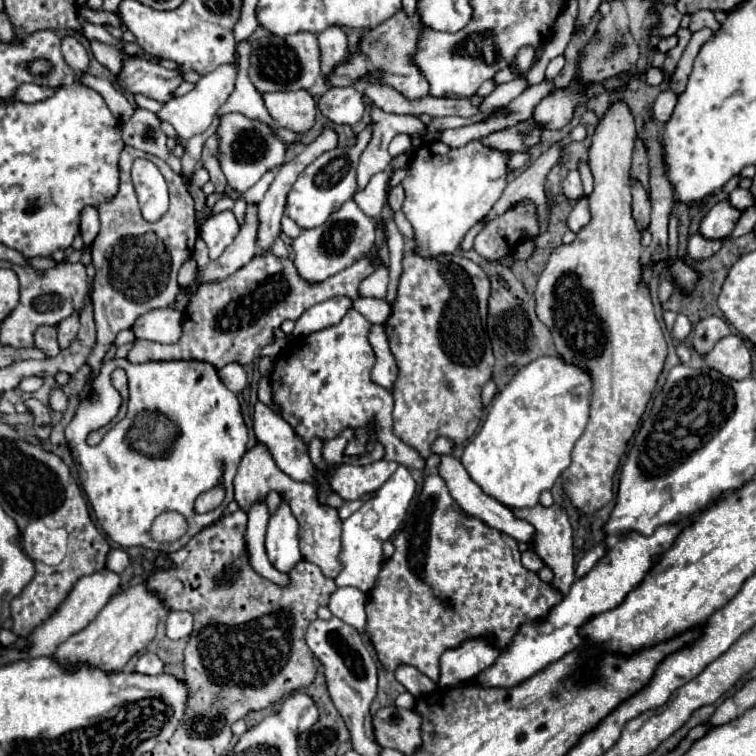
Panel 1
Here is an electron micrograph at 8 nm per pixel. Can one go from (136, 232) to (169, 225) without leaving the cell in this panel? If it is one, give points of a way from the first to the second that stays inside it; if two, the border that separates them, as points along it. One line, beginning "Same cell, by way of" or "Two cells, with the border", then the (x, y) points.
Same cell, by way of (138, 230)

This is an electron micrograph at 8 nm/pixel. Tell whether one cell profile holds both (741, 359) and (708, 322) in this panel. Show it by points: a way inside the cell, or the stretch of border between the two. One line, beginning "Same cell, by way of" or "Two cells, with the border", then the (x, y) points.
Two cells, with the border (700, 359), (707, 355), (723, 337), (727, 337), (727, 335), (734, 332)

